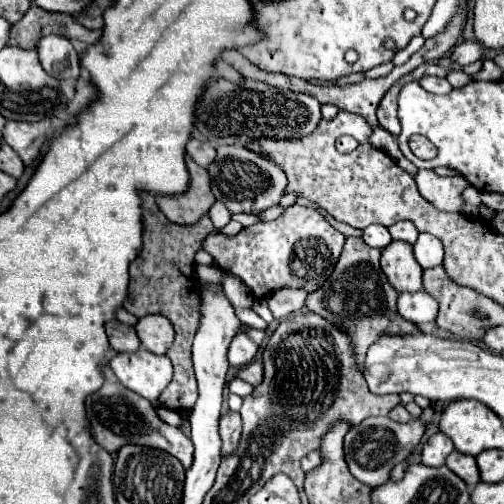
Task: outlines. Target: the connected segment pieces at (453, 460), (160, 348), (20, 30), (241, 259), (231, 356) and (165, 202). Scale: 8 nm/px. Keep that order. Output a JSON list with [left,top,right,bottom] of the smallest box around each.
[[446,451,480,491],[136,315,174,355],[8,7,100,49],[202,205,344,297],[228,331,258,369],[156,155,216,225]]

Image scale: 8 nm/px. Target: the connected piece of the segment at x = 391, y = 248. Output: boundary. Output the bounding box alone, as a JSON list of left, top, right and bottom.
[380,241,422,293]

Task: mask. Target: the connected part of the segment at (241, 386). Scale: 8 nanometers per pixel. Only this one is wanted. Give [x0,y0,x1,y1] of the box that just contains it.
[230,379,254,397]

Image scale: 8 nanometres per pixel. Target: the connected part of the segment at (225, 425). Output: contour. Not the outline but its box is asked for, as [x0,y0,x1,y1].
[220,411,242,457]

